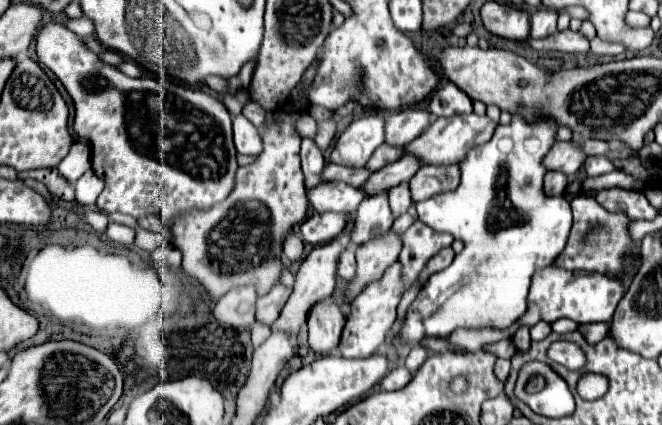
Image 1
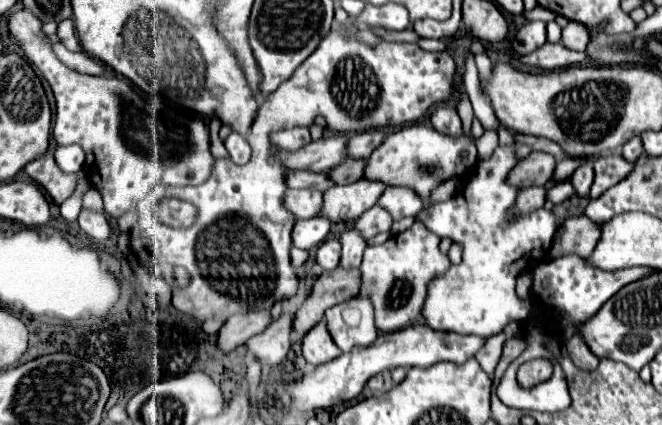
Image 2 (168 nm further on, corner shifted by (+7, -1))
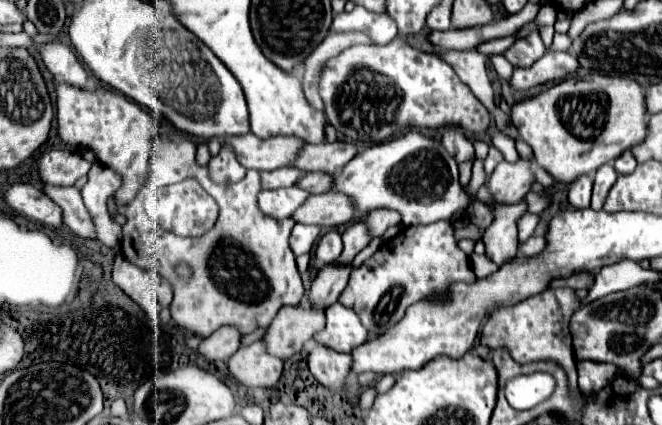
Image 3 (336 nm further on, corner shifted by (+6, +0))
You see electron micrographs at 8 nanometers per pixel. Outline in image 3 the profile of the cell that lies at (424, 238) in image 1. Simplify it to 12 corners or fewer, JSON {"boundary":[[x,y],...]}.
{"boundary":[[451,222],[403,228],[339,302],[369,334],[451,282],[471,282]]}

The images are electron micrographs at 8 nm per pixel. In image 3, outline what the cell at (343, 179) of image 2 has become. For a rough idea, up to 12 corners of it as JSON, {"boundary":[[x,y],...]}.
{"boundary":[[303,174],[295,186],[309,194],[331,190],[333,176]]}

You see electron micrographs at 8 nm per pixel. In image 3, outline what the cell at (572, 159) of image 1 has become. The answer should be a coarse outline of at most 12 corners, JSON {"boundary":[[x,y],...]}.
{"boundary":[[499,162],[485,186],[493,204],[517,204],[535,176],[531,162]]}

